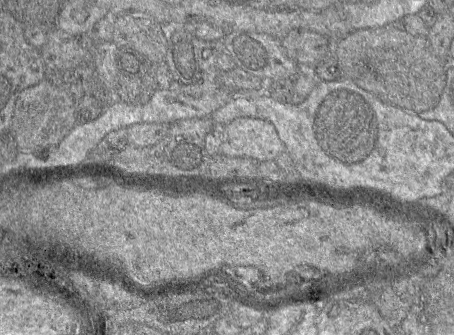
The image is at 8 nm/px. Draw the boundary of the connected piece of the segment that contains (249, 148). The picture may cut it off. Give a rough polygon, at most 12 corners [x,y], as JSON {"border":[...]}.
{"border":[[268,121],[221,127],[219,154],[274,161],[286,151]]}

